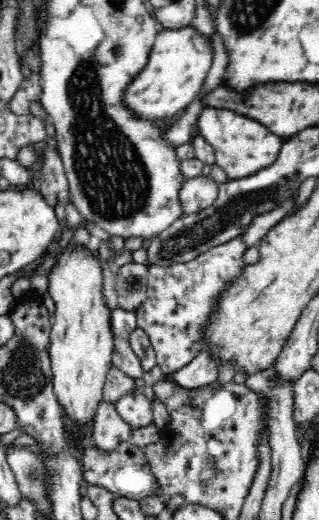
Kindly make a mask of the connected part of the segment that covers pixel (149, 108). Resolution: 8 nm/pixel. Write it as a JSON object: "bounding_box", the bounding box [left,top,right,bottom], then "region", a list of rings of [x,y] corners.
{"bounding_box":[124,25,212,123],"region":[[[191,25],[180,29],[164,28],[158,32],[145,66],[124,88],[124,107],[134,117],[153,123],[170,119],[184,110],[198,95],[212,61],[212,51],[206,41]]]}

